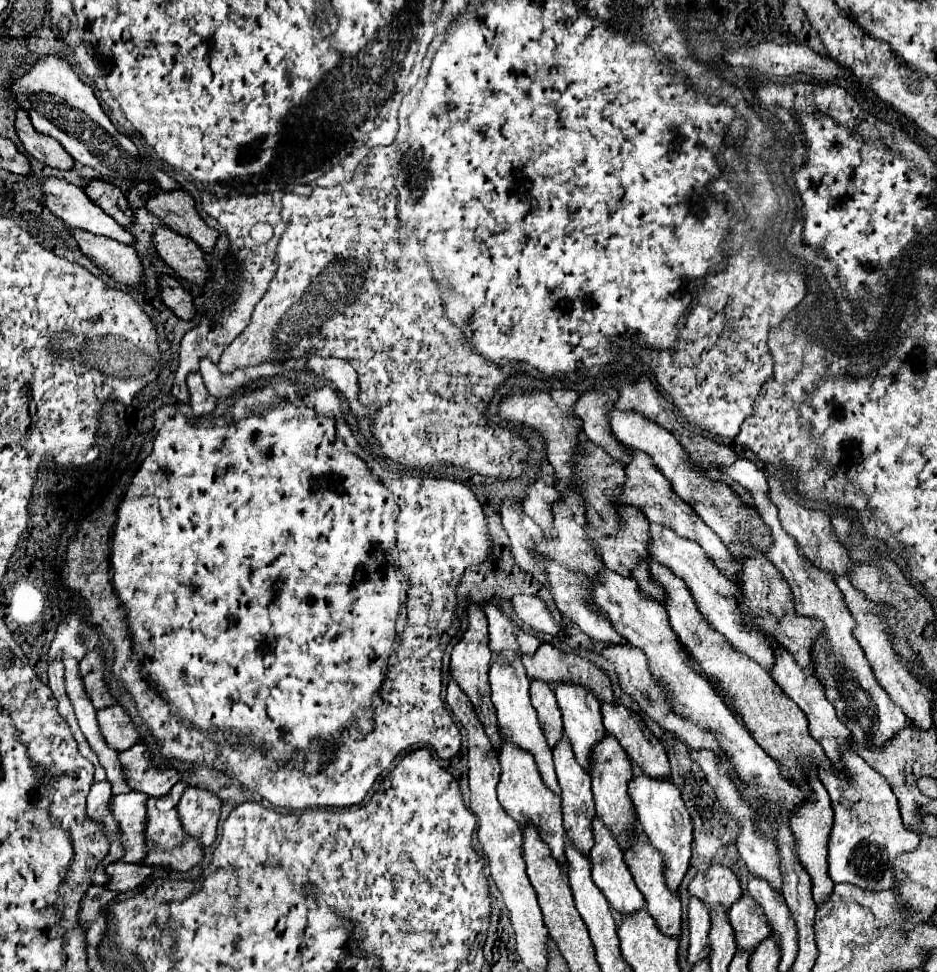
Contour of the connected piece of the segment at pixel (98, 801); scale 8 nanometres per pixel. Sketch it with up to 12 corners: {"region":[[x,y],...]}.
{"region":[[93,783],[87,813],[109,831],[119,823],[111,813],[111,783]]}

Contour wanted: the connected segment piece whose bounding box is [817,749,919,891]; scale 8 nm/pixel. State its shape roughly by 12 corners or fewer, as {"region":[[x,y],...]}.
{"region":[[855,751],[819,769],[835,811],[829,875],[891,889],[919,835]]}

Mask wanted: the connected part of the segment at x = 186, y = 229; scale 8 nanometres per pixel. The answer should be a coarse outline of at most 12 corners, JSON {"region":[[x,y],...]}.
{"region":[[157,193],[145,201],[175,233],[213,253],[219,233],[189,193]]}

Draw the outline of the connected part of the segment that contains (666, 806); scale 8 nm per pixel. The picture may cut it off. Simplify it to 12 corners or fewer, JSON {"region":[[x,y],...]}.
{"region":[[637,773],[629,795],[677,893],[691,817],[669,779]]}

